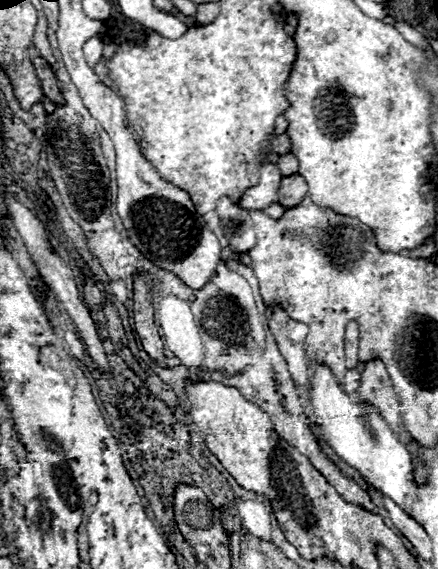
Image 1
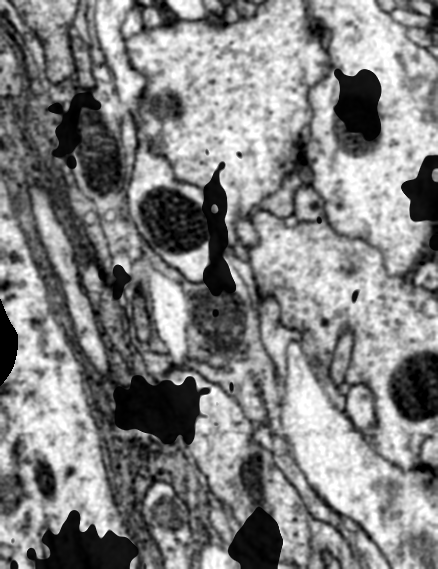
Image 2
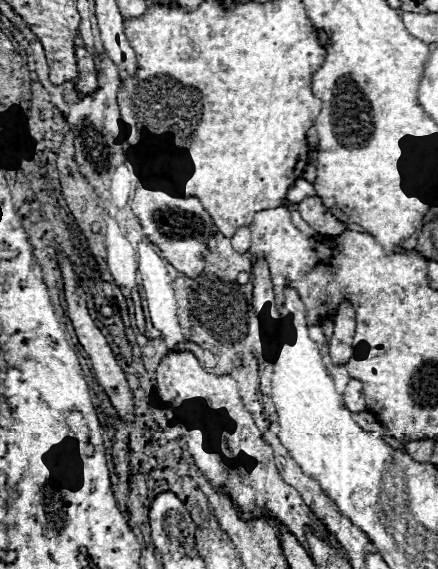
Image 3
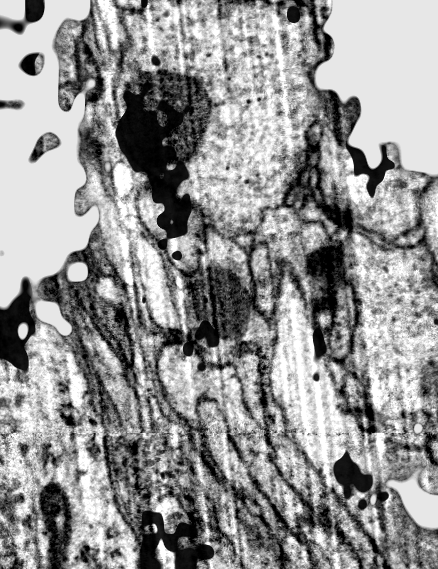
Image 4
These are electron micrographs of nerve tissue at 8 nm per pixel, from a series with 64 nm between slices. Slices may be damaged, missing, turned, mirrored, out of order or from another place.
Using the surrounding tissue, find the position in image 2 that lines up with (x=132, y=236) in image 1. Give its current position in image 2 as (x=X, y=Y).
(x=140, y=224)

